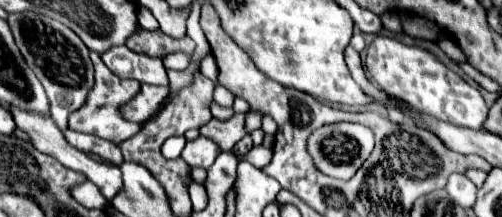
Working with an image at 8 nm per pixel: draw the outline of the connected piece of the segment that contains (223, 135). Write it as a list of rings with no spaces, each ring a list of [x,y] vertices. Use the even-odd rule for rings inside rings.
[[[234,114],[228,121],[210,119],[204,127],[200,127],[200,135],[214,139],[222,151],[232,151],[232,147],[247,134],[245,114]]]

